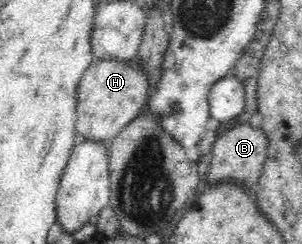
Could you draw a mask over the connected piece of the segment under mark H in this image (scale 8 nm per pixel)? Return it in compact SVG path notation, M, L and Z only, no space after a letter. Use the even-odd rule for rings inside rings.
M138 57L124 60L98 58L84 71L78 86L77 137L112 143L123 128L140 116L151 85Z

